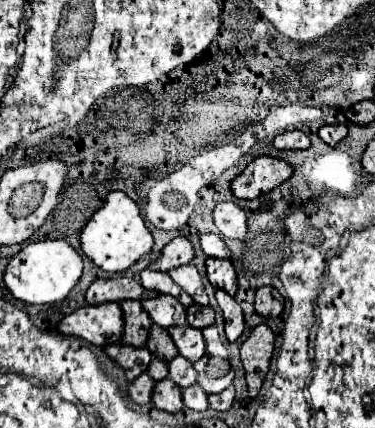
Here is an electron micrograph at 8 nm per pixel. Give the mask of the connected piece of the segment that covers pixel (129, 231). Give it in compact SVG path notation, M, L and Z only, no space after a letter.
M112 191L102 209L98 209L92 219L86 223L82 235L82 251L104 271L122 273L128 271L138 259L152 253L154 237L152 231L144 225L140 207L122 191Z

